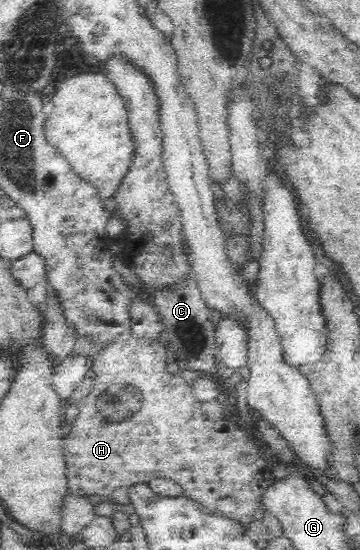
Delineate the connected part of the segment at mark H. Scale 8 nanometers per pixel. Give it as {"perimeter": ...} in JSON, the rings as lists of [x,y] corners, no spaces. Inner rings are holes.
{"perimeter":[[[130,334],[121,335],[111,339],[102,347],[99,347],[91,356],[92,368],[96,373],[93,381],[93,389],[78,403],[79,414],[72,424],[71,431],[66,435],[61,448],[64,454],[66,464],[66,481],[68,493],[76,496],[87,497],[93,494],[112,499],[116,504],[129,504],[130,498],[128,495],[129,488],[134,484],[148,484],[151,480],[167,479],[176,482],[182,488],[182,496],[187,499],[194,500],[208,511],[217,513],[229,520],[234,520],[237,523],[242,523],[246,526],[254,521],[253,514],[255,510],[262,507],[263,491],[273,484],[275,476],[267,467],[265,460],[261,457],[259,444],[255,444],[251,434],[246,432],[244,428],[239,427],[234,420],[217,420],[217,428],[213,430],[213,422],[207,420],[201,411],[201,403],[193,394],[192,385],[184,384],[177,379],[176,374],[169,371],[170,365],[170,348],[165,347],[157,340],[145,340],[133,337]]]}

